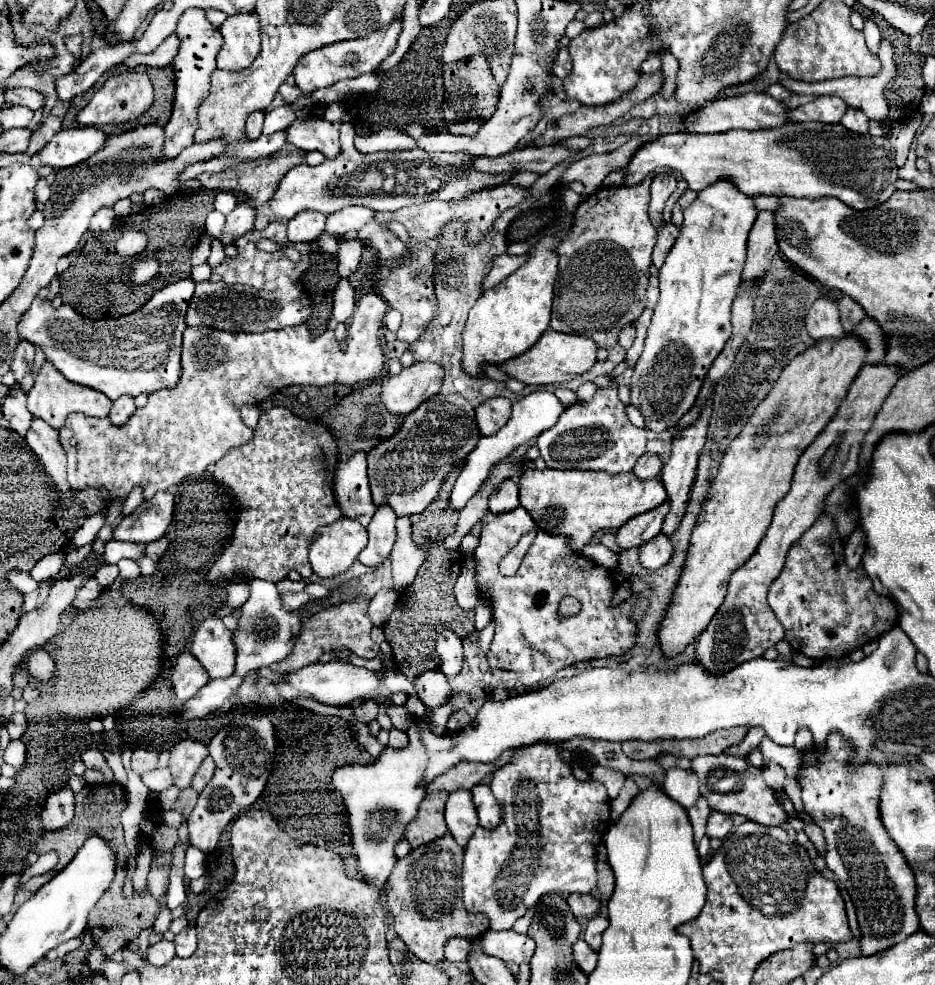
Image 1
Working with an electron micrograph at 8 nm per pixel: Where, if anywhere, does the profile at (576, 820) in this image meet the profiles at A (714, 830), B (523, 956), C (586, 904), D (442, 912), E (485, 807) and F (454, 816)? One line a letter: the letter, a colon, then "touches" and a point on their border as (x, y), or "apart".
A: apart
B: touches (500, 930)
C: touches (581, 893)
D: touches (462, 893)
E: touches (499, 806)
F: touches (470, 836)

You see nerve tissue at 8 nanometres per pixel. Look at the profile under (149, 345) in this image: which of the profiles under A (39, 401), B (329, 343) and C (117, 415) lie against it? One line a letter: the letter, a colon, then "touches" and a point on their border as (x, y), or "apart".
A: touches (78, 382)
B: touches (179, 364)
C: touches (123, 395)

